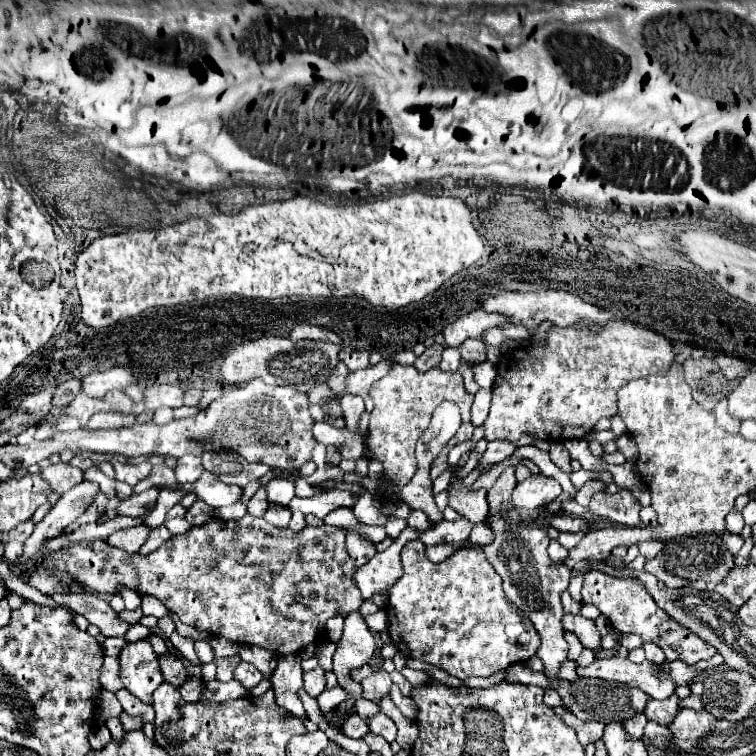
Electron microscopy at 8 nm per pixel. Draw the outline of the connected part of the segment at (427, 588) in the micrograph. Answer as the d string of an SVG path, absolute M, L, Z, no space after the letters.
M408 541L402 549L402 579L388 593L388 633L392 643L404 657L416 657L420 661L438 665L454 677L490 677L496 671L506 669L512 663L524 663L536 655L540 647L540 637L532 623L512 605L504 591L502 579L486 561L482 549L464 547L456 551L448 561L434 565L426 557L426 545L422 541Z

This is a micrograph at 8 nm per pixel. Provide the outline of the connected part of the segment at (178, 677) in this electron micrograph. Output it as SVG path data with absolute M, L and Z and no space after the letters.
M160 655L158 663L160 663L160 671L164 675L164 681L174 685L174 687L186 683L186 679L190 677L184 663L176 655Z

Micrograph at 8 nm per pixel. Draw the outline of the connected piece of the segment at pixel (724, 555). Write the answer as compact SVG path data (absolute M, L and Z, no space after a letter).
M692 535L680 541L670 541L654 559L646 561L646 571L660 579L666 587L696 587L698 591L714 591L716 583L720 583L732 567L734 555L726 549L720 535Z

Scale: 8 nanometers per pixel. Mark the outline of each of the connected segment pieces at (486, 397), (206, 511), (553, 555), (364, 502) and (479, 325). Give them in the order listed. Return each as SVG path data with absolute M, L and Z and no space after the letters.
M480 389L474 395L474 403L472 403L472 423L476 427L480 427L484 423L484 419L488 417L488 409L490 409L490 391Z
M196 501L188 511L186 511L186 521L190 525L204 525L210 519L210 507L202 501Z
M557 540L550 541L550 547L548 547L548 554L552 561L558 561L558 563L564 563L564 559L566 559L566 555L568 555L568 551L564 549L564 547L560 547L560 544Z
M364 493L356 501L356 505L354 505L352 511L354 511L356 519L362 521L362 523L366 523L366 525L384 525L386 523L386 515L380 509L376 509L372 501L374 501L374 495Z
M476 309L476 311L462 315L454 323L446 325L442 333L444 333L444 341L446 341L448 347L458 347L466 339L470 339L470 337L482 339L484 331L498 327L498 325L502 327L506 323L508 323L508 319L504 319L504 315L496 315L496 313L488 313L484 309Z

